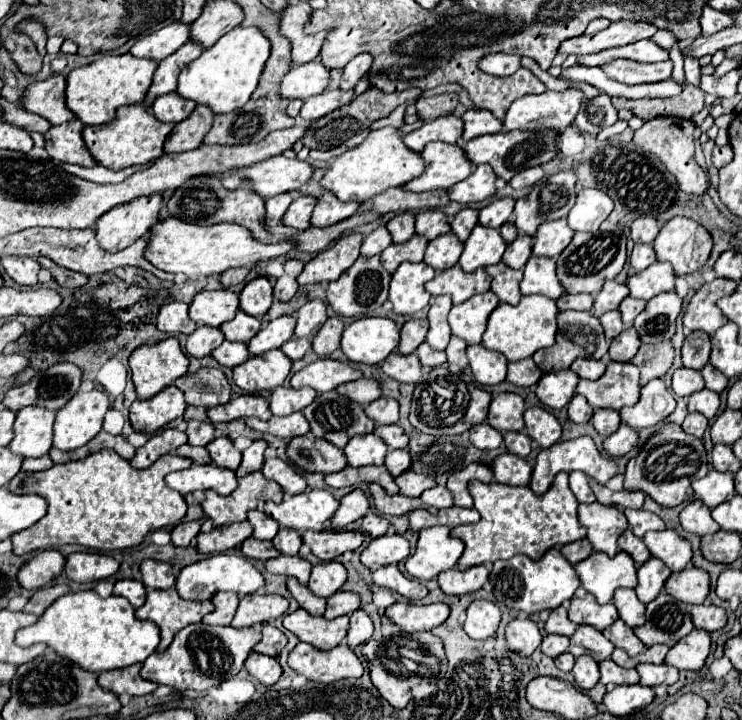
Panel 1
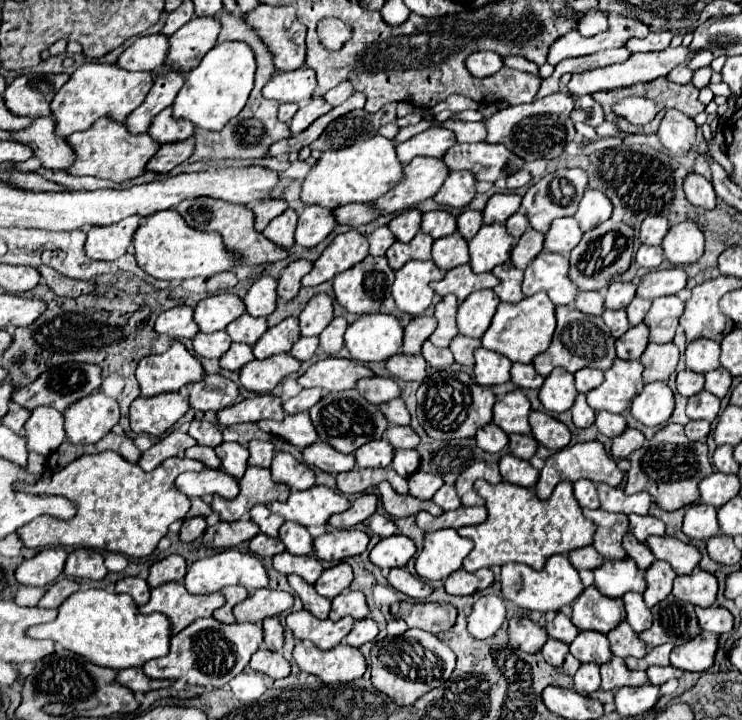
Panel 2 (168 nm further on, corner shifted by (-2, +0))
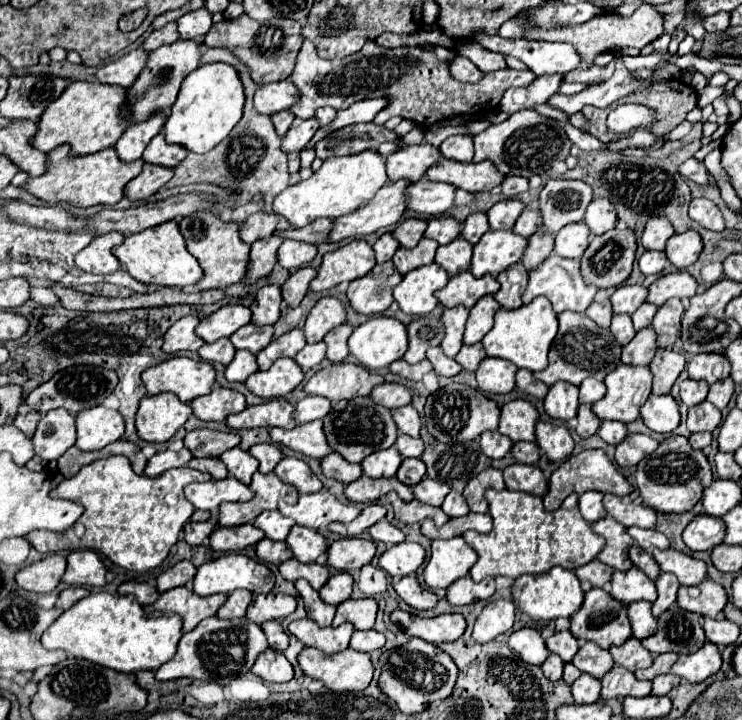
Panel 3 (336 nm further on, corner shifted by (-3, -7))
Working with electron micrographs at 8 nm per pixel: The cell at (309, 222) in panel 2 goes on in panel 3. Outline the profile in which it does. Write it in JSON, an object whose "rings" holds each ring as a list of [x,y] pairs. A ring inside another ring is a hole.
{"rings":[[[283,240],[277,250],[277,264],[285,270],[295,270],[309,264],[317,254],[317,246],[297,242],[297,240]]]}

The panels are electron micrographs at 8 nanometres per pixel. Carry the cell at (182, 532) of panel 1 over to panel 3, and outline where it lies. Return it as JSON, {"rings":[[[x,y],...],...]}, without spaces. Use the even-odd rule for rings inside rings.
{"rings":[[[205,520],[205,522],[189,522],[185,526],[185,542],[191,544],[191,546],[199,546],[203,544],[209,534],[213,532],[215,528],[215,522],[213,520]]]}

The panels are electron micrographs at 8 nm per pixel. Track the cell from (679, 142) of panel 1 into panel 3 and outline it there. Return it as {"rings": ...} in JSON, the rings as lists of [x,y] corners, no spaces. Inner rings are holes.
{"rings":[[[695,198],[691,202],[689,218],[695,220],[697,224],[701,224],[703,228],[711,230],[711,232],[723,232],[725,230],[725,222],[723,222],[721,210],[707,198]]]}

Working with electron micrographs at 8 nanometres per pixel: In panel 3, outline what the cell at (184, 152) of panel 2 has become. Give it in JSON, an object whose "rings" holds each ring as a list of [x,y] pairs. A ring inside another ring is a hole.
{"rings":[[[143,164],[143,172],[125,186],[125,190],[123,190],[125,198],[129,198],[129,200],[145,200],[151,194],[155,194],[161,186],[165,186],[171,178],[173,178],[171,168]]]}

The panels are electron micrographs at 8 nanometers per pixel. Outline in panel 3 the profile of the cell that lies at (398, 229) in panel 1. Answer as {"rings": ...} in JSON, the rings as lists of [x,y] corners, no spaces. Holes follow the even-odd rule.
{"rings":[[[409,218],[397,224],[393,230],[393,236],[399,240],[403,248],[415,248],[417,242],[423,238],[423,232],[427,228],[427,220],[423,218]]]}

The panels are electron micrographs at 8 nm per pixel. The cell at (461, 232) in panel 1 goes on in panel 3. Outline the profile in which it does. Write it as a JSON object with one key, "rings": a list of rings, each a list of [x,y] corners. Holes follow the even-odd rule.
{"rings":[[[473,212],[473,214],[465,220],[461,236],[463,236],[467,242],[477,244],[477,242],[479,242],[479,238],[481,238],[487,230],[489,230],[487,214],[483,214],[483,212]]]}

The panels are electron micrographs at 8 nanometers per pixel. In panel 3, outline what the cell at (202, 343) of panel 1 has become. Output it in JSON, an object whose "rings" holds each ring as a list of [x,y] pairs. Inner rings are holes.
{"rings":[[[221,338],[221,340],[215,340],[213,344],[203,344],[199,348],[199,356],[205,360],[205,362],[219,362],[219,364],[229,364],[235,356],[235,348],[231,344],[229,338]]]}

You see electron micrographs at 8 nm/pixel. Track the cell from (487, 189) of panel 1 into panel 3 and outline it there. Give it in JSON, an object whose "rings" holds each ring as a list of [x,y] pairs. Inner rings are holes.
{"rings":[[[421,178],[405,190],[405,196],[405,204],[409,210],[427,216],[441,216],[449,208],[453,208],[455,186]]]}

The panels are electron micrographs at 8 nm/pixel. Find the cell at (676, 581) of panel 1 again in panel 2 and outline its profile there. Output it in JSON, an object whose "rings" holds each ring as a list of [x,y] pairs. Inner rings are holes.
{"rings":[[[694,569],[690,575],[678,575],[674,579],[672,595],[680,601],[710,607],[716,601],[716,593],[718,593],[718,581],[708,571]]]}

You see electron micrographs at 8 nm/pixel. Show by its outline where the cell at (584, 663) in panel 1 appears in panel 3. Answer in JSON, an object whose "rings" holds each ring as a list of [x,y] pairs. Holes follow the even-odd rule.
{"rings":[[[581,674],[579,680],[575,680],[575,684],[571,684],[571,690],[573,690],[575,704],[593,704],[599,700],[601,682],[589,674]]]}

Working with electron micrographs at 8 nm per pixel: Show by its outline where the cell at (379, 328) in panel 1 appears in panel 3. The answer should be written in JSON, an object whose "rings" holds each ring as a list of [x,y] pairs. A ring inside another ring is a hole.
{"rings":[[[373,316],[353,330],[349,350],[365,368],[385,368],[407,352],[405,324],[389,316]]]}

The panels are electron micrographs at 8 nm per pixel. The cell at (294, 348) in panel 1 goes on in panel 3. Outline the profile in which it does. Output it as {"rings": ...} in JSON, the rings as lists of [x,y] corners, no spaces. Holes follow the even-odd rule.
{"rings":[[[319,342],[319,344],[307,344],[303,350],[299,350],[295,356],[295,362],[305,372],[309,372],[311,368],[319,366],[323,358],[325,358],[325,342]]]}

